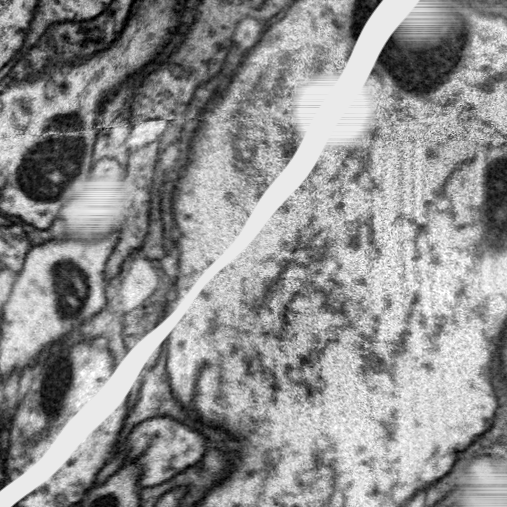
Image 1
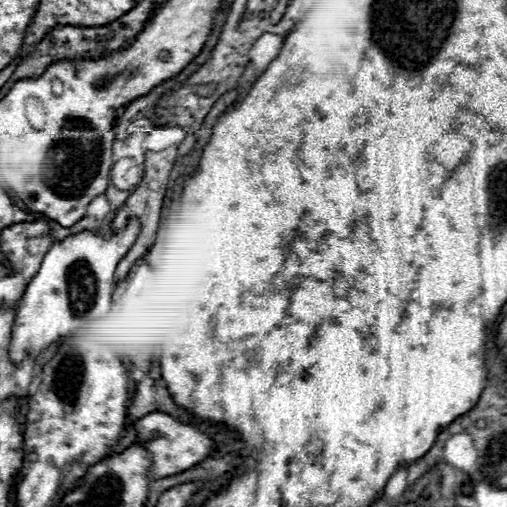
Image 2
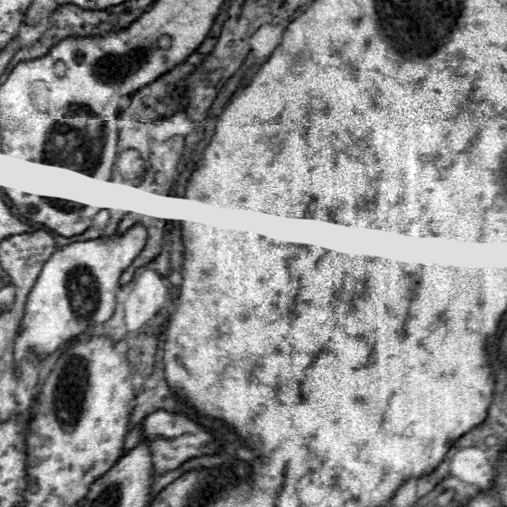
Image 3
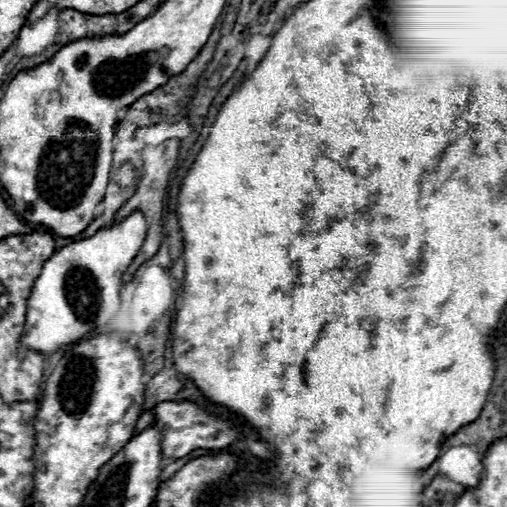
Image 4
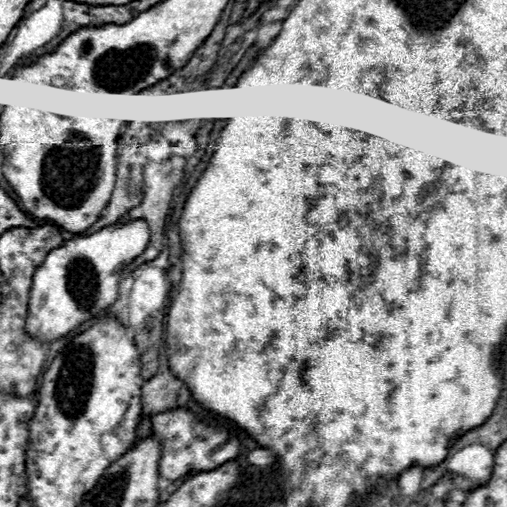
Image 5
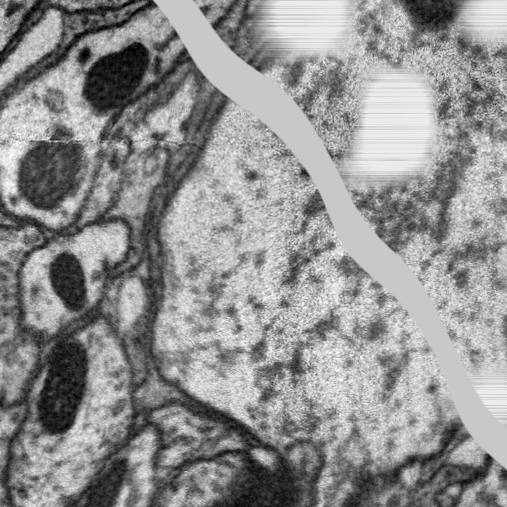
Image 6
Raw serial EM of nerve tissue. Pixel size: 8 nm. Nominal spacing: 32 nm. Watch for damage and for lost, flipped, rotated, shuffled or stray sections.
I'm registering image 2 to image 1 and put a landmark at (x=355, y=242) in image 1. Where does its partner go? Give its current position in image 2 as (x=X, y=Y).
(x=352, y=236)

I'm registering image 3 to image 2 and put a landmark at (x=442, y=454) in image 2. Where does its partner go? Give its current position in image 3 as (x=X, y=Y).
(x=452, y=471)

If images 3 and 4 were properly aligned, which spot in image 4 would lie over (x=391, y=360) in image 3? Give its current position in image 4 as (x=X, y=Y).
(x=389, y=348)

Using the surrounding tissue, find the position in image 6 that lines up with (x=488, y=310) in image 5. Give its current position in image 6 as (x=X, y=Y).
(x=499, y=283)

